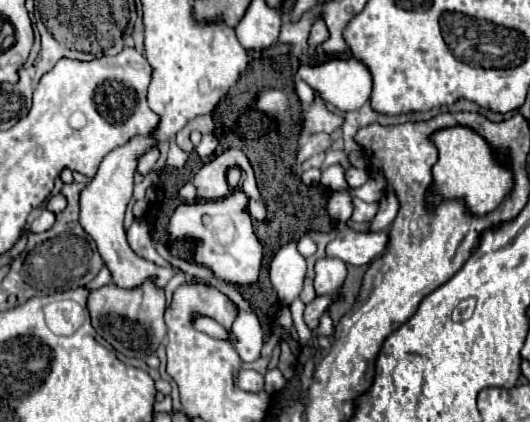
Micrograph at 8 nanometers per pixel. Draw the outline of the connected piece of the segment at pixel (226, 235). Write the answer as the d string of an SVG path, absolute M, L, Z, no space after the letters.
M234 189L232 195L220 201L184 203L180 205L168 223L170 239L194 239L190 245L196 265L202 265L214 273L214 277L228 283L254 283L258 279L262 263L262 247L254 235L252 221L248 215L248 197Z

